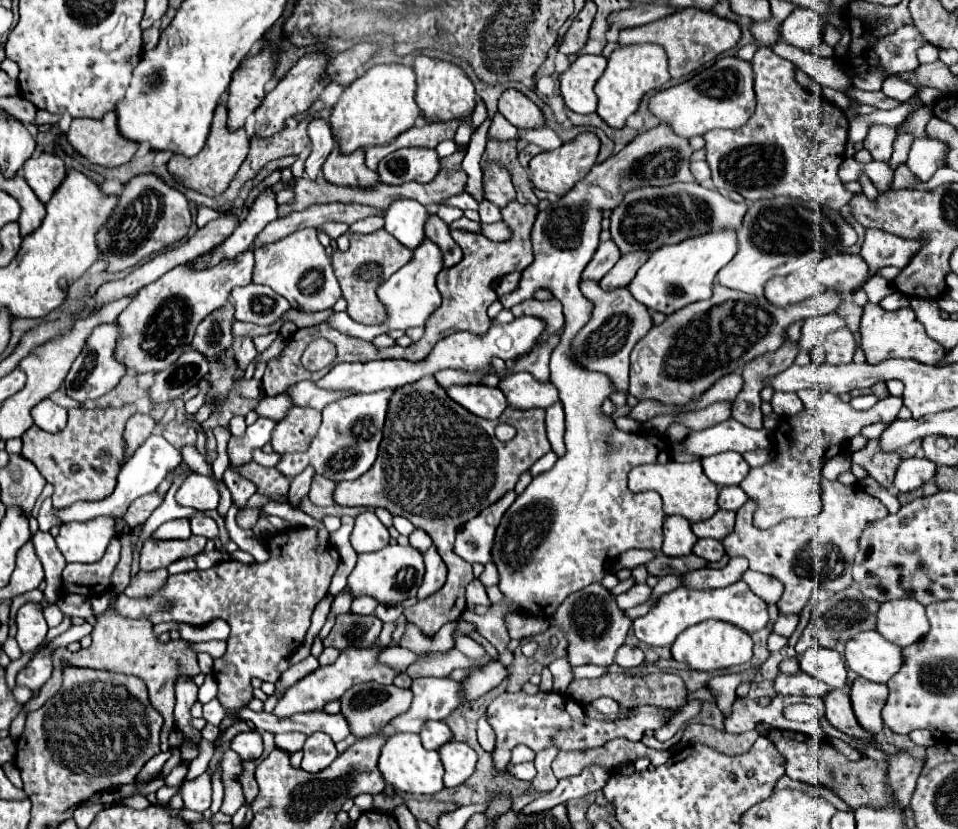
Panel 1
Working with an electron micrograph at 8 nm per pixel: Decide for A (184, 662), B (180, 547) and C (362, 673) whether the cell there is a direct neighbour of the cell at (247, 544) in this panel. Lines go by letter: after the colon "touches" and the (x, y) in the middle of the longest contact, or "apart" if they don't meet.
A: apart
B: apart
C: apart

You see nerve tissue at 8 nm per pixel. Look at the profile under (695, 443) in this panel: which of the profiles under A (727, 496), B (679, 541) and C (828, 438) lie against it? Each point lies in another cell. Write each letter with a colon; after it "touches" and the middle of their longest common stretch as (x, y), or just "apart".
A: apart
B: apart
C: touches (772, 439)

